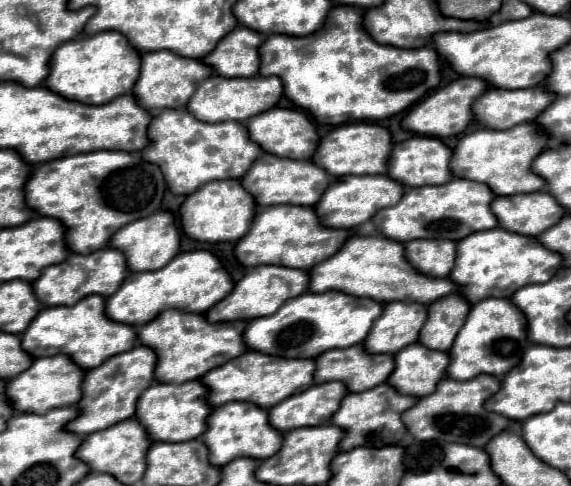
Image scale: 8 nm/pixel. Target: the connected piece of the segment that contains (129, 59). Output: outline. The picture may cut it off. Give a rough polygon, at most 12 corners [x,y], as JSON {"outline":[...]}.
{"outline":[[120,32],[64,42],[46,86],[82,104],[130,94],[140,52]]}

